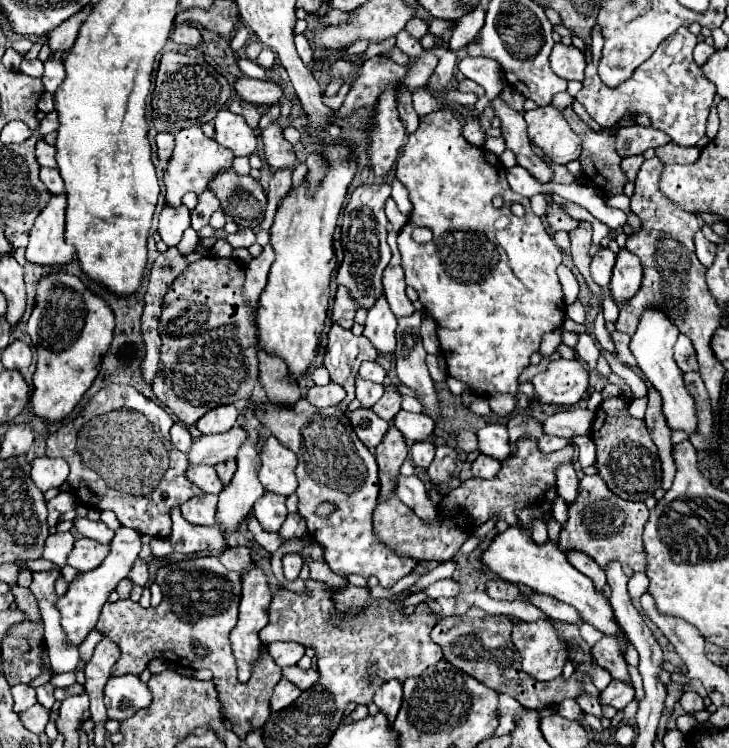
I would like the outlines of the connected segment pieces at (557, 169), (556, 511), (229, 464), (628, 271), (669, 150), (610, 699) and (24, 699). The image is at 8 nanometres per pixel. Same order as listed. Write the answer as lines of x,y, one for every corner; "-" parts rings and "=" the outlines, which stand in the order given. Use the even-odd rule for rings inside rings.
543,158
549,168
553,168
553,182
559,182
559,184
573,184
575,182
575,176
565,168
565,166
557,166
557,164
551,164
549,158
=
557,496
555,502
553,502
553,517
561,527
564,526
568,519
568,505
560,496
=
227,460
227,462
221,462
221,464
217,464
217,466
215,466
215,470
217,470
217,474
219,474
219,478
221,478
221,482
223,482
225,486
227,486
227,484
229,484
229,480
233,478
235,468
237,468
235,460
=
621,248
617,254
617,262
615,262
611,284
609,284
613,298
617,302
623,302
623,300
629,300
631,296
635,296
637,288
641,284
641,278
643,278
641,262
627,248
=
673,142
661,146
655,150
657,152
657,158
661,158
665,164
693,164
697,158
699,158
699,148
693,146
693,148
679,148
675,146
=
613,680
603,692
601,692
601,700
605,704
615,706
617,710
625,708
631,700
635,700
635,690
631,684
625,684
621,680
=
27,684
13,686
11,692
13,692
13,700
15,700
13,710
15,710
17,714
23,712
25,708
31,708
31,706
37,702
37,700
35,700
35,690
33,690
31,686
27,686

